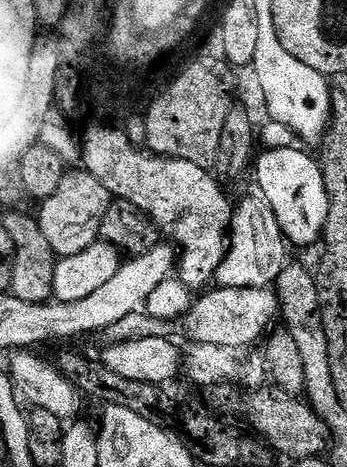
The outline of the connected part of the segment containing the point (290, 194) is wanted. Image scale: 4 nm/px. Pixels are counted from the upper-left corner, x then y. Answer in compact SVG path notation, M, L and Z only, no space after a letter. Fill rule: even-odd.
M303 148L269 149L254 163L259 192L270 203L278 223L287 234L291 244L312 245L319 242L328 223L328 192L324 182L324 171L319 160Z

